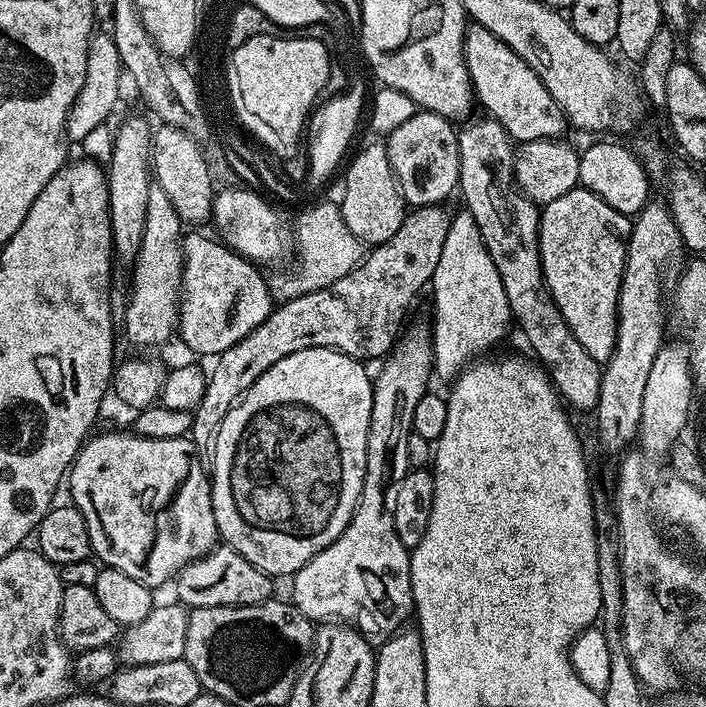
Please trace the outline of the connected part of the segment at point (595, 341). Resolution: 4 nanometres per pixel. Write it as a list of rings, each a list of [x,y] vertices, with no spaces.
[[[579,186],[568,191],[561,198],[556,198],[553,202],[540,208],[538,246],[540,247],[544,285],[547,286],[552,301],[560,308],[560,317],[564,319],[566,326],[570,326],[574,338],[578,338],[578,342],[582,342],[586,354],[590,354],[590,358],[594,358],[602,366],[608,363],[616,345],[616,307],[618,306],[618,298],[620,297],[620,276],[624,272],[624,263],[626,262],[626,254],[628,253],[628,235],[630,233],[632,233],[632,220],[629,217],[622,215],[618,210],[614,210],[614,206],[606,206],[606,202],[598,198],[597,195]]]

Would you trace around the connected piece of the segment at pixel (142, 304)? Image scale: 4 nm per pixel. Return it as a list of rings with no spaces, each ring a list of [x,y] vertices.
[[[152,182],[149,197],[146,202],[146,230],[142,230],[142,252],[147,256],[160,256],[161,264],[156,260],[145,259],[131,267],[132,293],[128,296],[128,305],[124,308],[124,336],[136,348],[156,348],[159,344],[167,342],[171,336],[175,337],[180,322],[180,283],[184,273],[184,254],[182,241],[182,225],[178,214],[174,214],[174,206],[171,205],[162,186]]]

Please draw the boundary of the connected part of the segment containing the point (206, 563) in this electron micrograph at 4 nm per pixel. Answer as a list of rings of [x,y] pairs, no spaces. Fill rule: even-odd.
[[[217,546],[207,552],[201,560],[186,565],[174,578],[175,599],[179,603],[194,608],[213,608],[214,606],[250,606],[273,599],[273,577],[268,576],[258,566],[246,562],[242,554],[227,546]]]

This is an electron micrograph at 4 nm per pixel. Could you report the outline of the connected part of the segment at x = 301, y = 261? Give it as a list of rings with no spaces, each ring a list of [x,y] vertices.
[[[339,203],[316,204],[313,208],[306,209],[297,220],[294,220],[294,261],[296,260],[296,269],[293,272],[280,272],[276,277],[271,277],[272,295],[277,301],[283,302],[298,298],[302,294],[310,294],[314,290],[322,290],[326,286],[338,282],[338,278],[350,274],[350,270],[354,270],[365,255],[365,245],[361,244],[358,238],[354,238],[354,234],[350,234],[350,230],[346,230],[346,222],[340,213]]]

